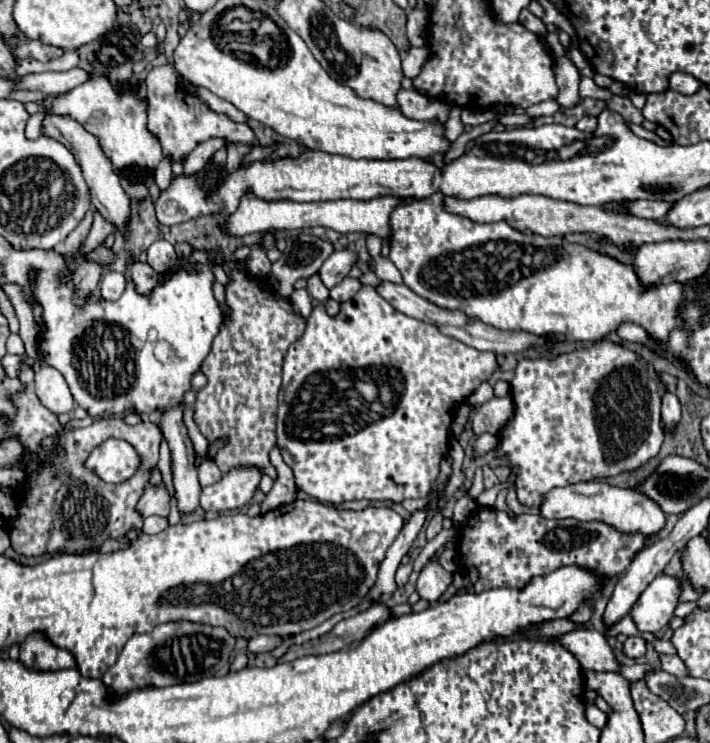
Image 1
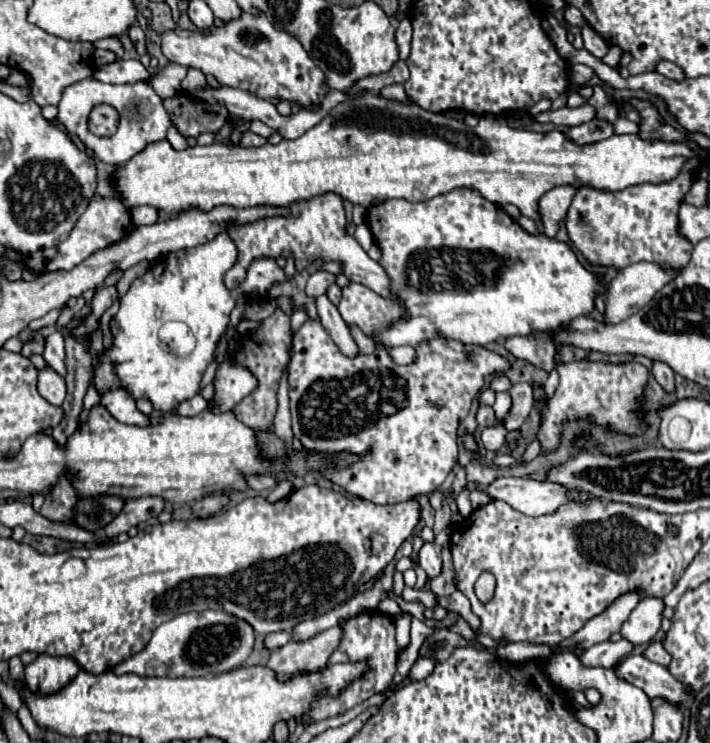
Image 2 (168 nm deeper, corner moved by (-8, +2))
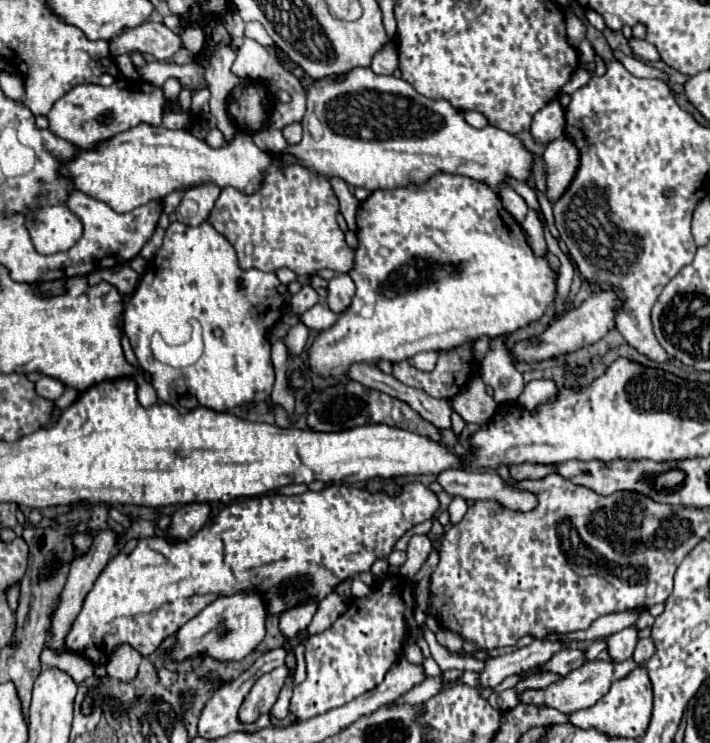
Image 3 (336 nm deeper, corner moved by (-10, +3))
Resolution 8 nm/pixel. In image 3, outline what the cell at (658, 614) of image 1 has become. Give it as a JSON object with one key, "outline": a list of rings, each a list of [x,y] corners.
{"outline":[[[627,627],[611,637],[607,637],[607,653],[613,663],[621,663],[631,657],[631,651],[635,649],[637,643],[637,629]]]}

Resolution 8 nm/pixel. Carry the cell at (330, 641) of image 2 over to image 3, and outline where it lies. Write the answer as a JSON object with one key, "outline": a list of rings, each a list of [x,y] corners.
{"outline":[[[285,665],[259,677],[239,709],[239,721],[241,723],[255,723],[259,715],[269,713],[279,697],[279,691],[281,691],[285,679],[287,679]]]}

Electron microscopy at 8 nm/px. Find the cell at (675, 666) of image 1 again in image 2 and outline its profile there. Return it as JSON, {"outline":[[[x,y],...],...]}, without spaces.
{"outline":[[[653,642],[653,644],[647,648],[645,658],[653,660],[653,662],[657,662],[657,664],[661,664],[661,666],[669,666],[669,664],[671,664],[671,654],[663,648],[661,642]]]}

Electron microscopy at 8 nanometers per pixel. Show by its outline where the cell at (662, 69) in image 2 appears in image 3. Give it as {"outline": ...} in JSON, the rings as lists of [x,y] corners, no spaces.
{"outline":[[[629,37],[627,43],[629,43],[629,47],[631,47],[631,51],[633,51],[635,57],[639,57],[639,59],[643,59],[643,61],[647,61],[647,63],[659,61],[659,53],[657,53],[657,49],[655,49],[651,43],[647,43],[645,39]]]}

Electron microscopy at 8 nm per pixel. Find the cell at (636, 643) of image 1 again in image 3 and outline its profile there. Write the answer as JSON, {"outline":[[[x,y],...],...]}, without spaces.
{"outline":[[[561,649],[559,653],[555,653],[547,663],[543,663],[541,667],[537,667],[537,671],[545,671],[545,673],[559,673],[559,675],[565,675],[567,671],[583,665],[585,659],[583,659],[583,651],[581,649]]]}

